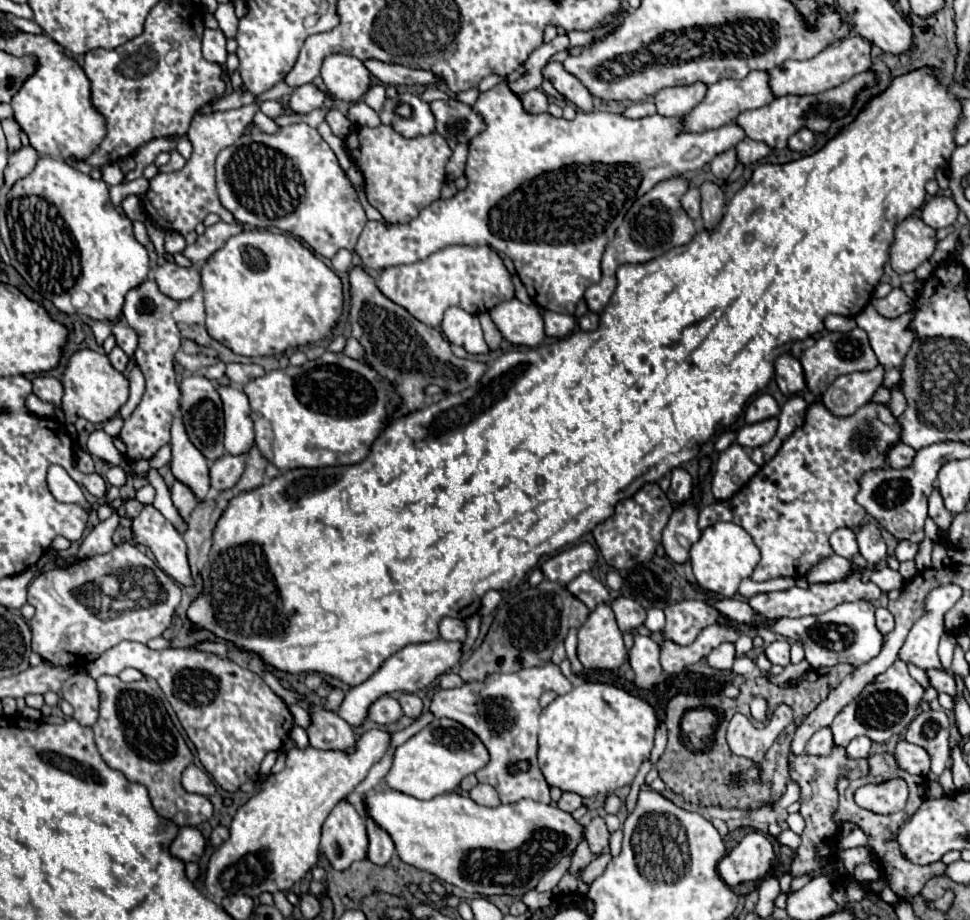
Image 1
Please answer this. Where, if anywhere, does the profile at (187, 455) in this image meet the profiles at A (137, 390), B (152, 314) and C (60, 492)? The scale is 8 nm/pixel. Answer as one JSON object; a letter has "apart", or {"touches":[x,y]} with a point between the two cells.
{"A":"apart","B":{"touches":[170,429]},"C":"apart"}

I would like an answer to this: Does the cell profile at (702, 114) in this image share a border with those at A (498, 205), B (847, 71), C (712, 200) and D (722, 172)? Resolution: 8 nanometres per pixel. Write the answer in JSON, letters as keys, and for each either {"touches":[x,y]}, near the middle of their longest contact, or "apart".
{"A":{"touches":[704,129]},"B":{"touches":[769,84]},"C":"apart","D":"apart"}

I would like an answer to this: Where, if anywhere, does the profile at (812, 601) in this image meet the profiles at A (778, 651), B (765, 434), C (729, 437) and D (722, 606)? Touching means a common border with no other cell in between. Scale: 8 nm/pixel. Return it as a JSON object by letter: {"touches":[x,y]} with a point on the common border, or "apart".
{"A":"apart","B":"apart","C":"apart","D":{"touches":[755,611]}}

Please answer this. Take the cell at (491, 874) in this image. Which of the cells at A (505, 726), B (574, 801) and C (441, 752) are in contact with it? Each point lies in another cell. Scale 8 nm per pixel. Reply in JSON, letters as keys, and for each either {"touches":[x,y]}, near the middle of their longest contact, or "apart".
{"A":{"touches":[527,799]},"B":{"touches":[562,809]},"C":{"touches":[421,798]}}

